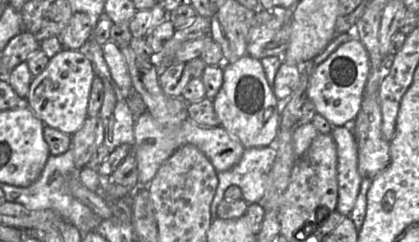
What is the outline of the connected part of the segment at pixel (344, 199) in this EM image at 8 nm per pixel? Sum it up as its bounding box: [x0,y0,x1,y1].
[333,125,363,216]

